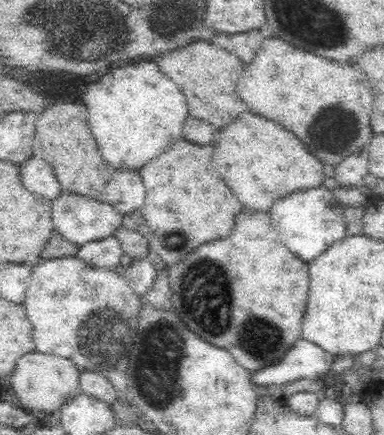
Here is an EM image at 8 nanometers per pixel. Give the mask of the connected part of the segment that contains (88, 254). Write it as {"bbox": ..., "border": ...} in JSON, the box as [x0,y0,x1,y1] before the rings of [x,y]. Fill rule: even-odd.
{"bbox":[77,235,124,269],"border":[[[114,235],[88,241],[80,245],[77,256],[91,266],[115,269],[120,266],[120,259],[124,254],[119,239]]]}

